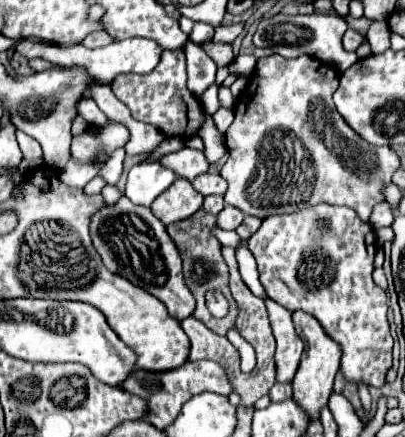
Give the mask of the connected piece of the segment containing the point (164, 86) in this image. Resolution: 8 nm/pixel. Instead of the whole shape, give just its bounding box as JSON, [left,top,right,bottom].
[112,50,204,136]

